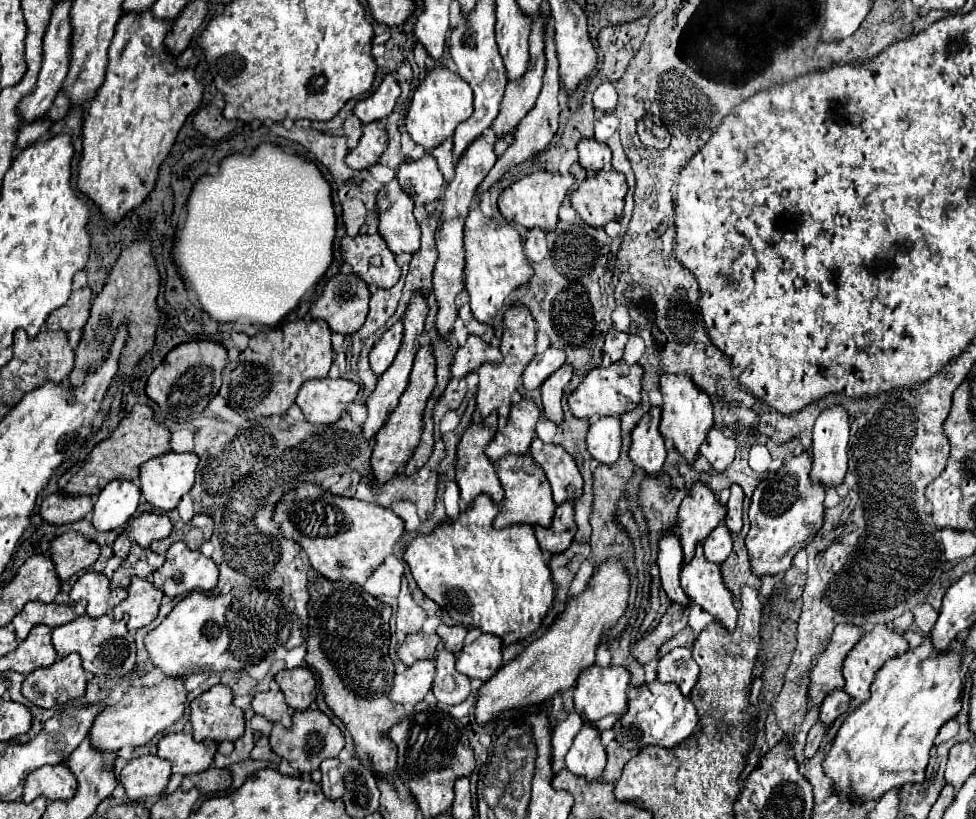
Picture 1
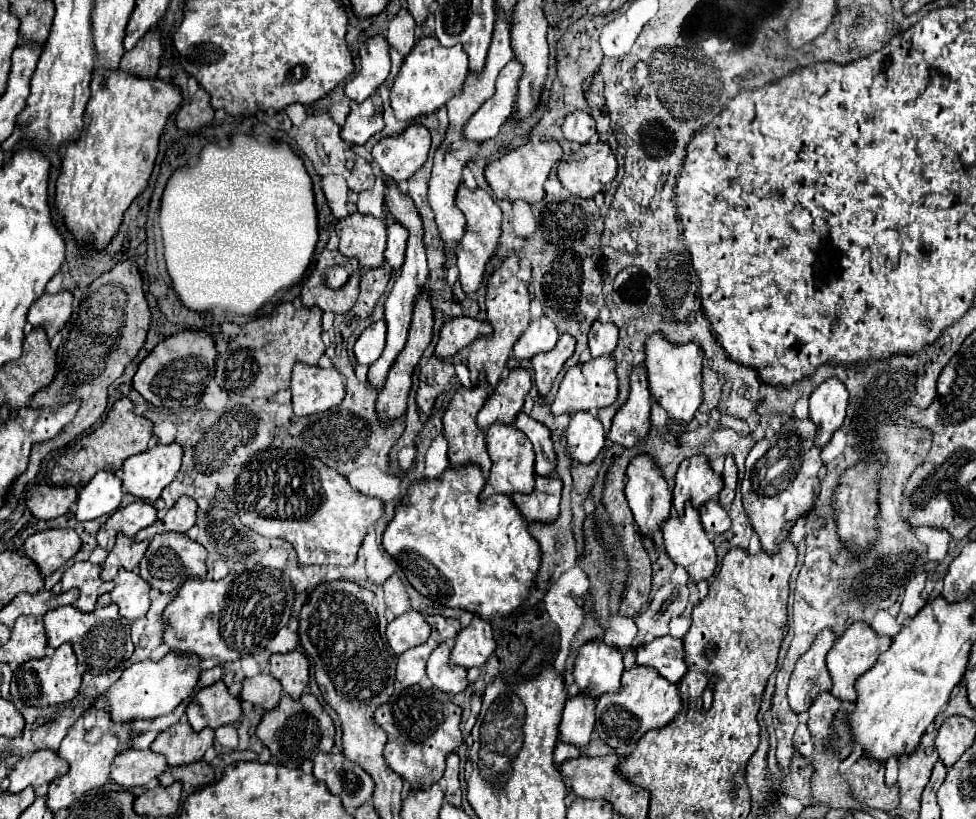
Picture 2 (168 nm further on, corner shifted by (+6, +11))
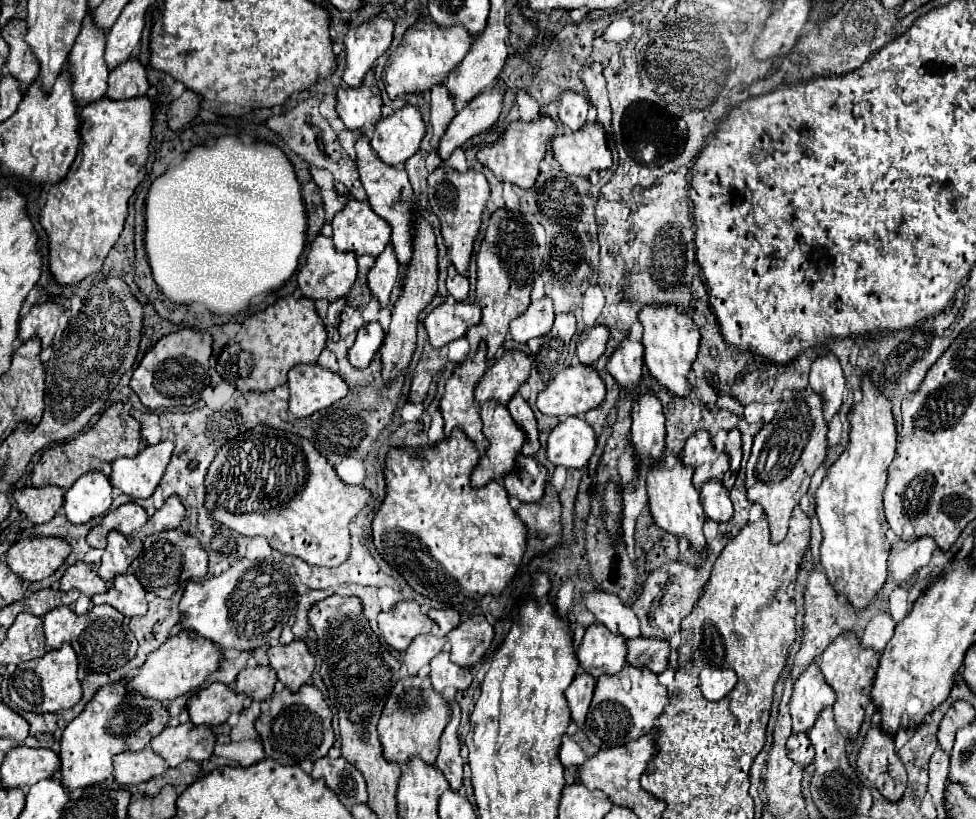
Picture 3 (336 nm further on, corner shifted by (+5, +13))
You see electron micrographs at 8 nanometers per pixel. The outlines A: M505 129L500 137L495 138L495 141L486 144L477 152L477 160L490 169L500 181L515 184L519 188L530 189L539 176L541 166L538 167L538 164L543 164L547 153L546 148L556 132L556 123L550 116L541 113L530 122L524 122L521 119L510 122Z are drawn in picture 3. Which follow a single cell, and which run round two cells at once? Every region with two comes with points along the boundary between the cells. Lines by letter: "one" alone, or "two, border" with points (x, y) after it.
A: one

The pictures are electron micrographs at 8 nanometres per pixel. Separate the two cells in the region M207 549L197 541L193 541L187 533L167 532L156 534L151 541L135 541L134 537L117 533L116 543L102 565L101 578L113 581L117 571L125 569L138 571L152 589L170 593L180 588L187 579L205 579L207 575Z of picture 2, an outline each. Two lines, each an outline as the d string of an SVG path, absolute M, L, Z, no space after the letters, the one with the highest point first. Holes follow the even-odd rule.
M167 532L156 534L138 566L138 573L152 589L170 593L180 588L187 579L205 579L207 575L207 549L193 541L187 533Z
M117 533L115 546L102 565L101 578L113 581L120 569L136 571L149 543L150 541L135 541L134 537Z

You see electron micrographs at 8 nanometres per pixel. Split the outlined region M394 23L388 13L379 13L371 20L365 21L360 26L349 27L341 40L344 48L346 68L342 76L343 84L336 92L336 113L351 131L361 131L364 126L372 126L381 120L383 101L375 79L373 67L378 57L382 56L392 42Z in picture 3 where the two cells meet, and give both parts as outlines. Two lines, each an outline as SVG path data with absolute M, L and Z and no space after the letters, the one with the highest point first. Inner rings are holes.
M383 12L360 24L360 26L349 27L349 30L345 32L344 38L341 40L346 54L346 68L344 68L342 76L344 86L359 88L360 84L363 83L364 75L375 67L378 57L390 48L390 43L393 40L394 23L395 21L392 21L388 13Z
M373 70L368 71L362 79L362 84L359 88L352 88L342 85L338 87L336 92L336 113L338 117L342 120L342 123L345 124L346 128L349 128L351 131L361 131L364 126L372 126L377 124L381 120L382 114L381 109L383 101L380 90L377 85L377 80L375 79L375 72Z

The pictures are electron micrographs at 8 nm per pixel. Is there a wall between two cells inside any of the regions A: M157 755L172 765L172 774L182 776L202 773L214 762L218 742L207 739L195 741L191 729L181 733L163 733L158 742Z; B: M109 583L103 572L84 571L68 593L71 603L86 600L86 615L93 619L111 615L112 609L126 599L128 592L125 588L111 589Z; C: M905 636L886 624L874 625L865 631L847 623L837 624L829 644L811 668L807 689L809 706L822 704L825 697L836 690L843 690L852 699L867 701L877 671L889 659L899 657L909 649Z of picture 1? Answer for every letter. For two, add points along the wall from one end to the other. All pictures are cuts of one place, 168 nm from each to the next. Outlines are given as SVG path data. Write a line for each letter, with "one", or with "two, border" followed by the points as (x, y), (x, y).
A: one
B: one
C: two, border (863, 630), (856, 643), (842, 660), (840, 670), (843, 678), (842, 689)

